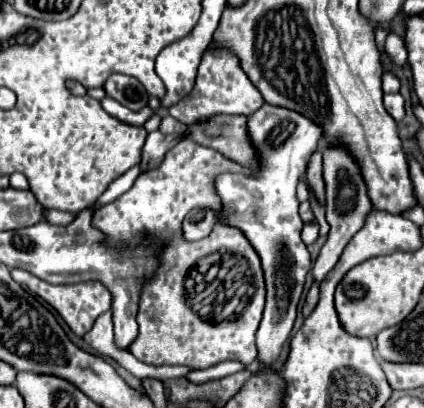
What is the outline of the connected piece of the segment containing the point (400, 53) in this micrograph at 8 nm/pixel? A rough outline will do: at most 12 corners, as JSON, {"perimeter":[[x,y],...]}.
{"perimeter":[[386,37],[386,53],[398,67],[408,57],[404,39]]}

